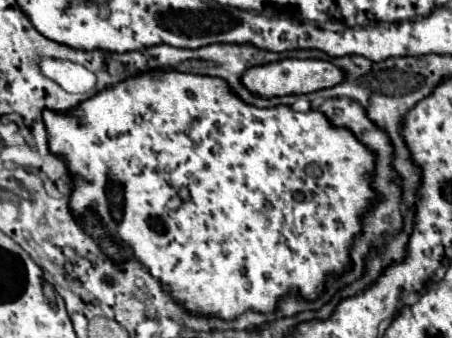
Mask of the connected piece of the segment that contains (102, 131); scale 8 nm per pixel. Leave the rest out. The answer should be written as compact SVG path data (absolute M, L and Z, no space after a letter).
M150 69L98 91L94 97L82 101L70 111L44 109L42 117L48 131L50 153L62 157L66 163L72 183L70 211L80 221L84 231L94 237L94 241L112 259L112 263L122 265L130 259L140 261L150 271L150 275L164 285L172 301L176 301L196 317L218 317L224 321L232 321L246 311L274 313L274 309L278 307L278 299L292 293L298 293L304 301L316 301L324 291L328 277L340 277L352 269L352 241L362 235L362 219L380 199L380 195L372 187L376 153L370 151L348 127L330 123L330 119L322 111L314 109L300 113L288 105L276 105L270 109L254 107L250 103L244 103L232 91L228 81L210 75L190 75L174 69Z

